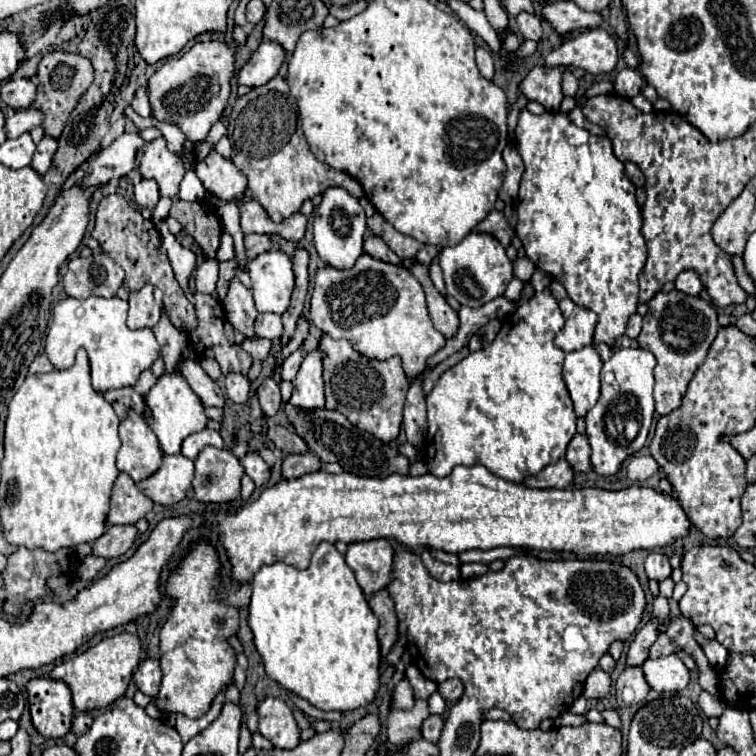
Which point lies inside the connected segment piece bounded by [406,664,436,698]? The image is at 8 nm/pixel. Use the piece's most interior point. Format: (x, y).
(423, 687)

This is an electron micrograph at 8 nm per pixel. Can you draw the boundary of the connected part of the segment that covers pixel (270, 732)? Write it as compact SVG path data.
M266 698L258 706L258 730L274 748L292 750L300 744L300 728L288 704L280 698Z

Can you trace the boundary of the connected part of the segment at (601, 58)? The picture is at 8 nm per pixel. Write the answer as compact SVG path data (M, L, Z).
M602 28L580 32L572 40L564 40L560 48L546 56L546 68L556 66L578 66L594 76L608 74L618 62L616 42Z

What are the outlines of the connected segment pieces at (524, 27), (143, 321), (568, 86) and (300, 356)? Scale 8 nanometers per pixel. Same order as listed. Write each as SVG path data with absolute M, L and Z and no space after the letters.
M522 12L516 16L516 24L518 24L518 30L522 32L524 40L534 40L534 42L542 40L542 24L536 14Z
M146 284L138 292L130 294L130 312L128 312L128 326L132 330L140 328L154 328L160 320L160 304L154 300L152 286Z
M568 70L562 76L562 90L566 96L576 96L576 92L578 92L578 80Z
M300 346L296 352L292 352L284 364L282 364L282 380L294 380L294 376L298 374L298 368L304 360L304 346Z

